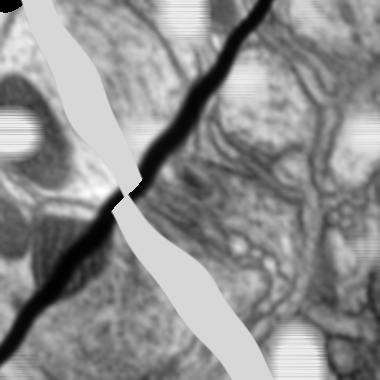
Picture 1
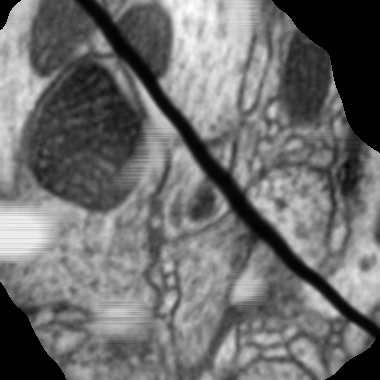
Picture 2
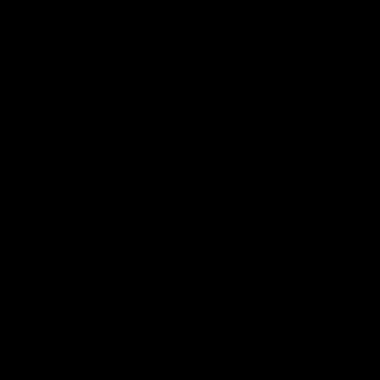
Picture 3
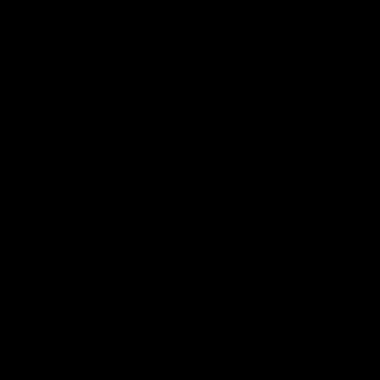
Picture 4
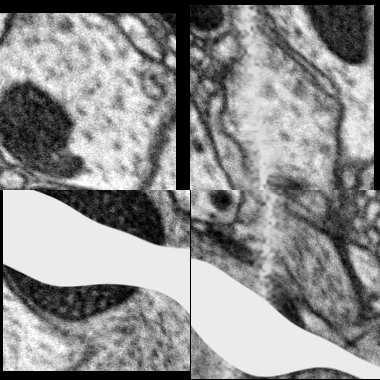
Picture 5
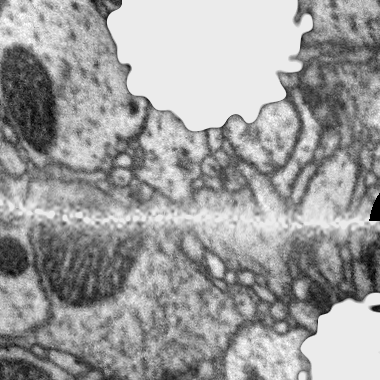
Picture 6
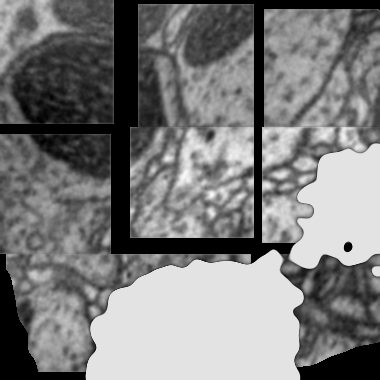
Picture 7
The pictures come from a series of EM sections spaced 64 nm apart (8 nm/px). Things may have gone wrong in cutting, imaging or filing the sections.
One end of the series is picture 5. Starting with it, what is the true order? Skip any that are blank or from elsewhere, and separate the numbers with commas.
5, 2, 1, 7, 6

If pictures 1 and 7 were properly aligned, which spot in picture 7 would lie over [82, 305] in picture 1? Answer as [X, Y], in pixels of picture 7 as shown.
[41, 163]

